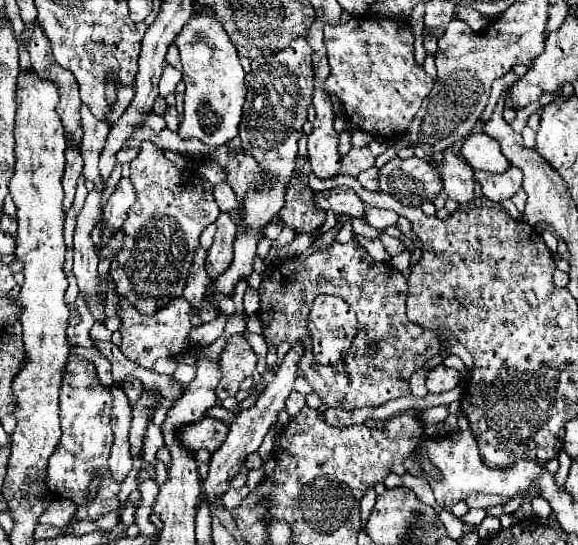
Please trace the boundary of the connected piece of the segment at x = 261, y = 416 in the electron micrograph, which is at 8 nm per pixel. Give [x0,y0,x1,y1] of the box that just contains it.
[204,346,304,500]

